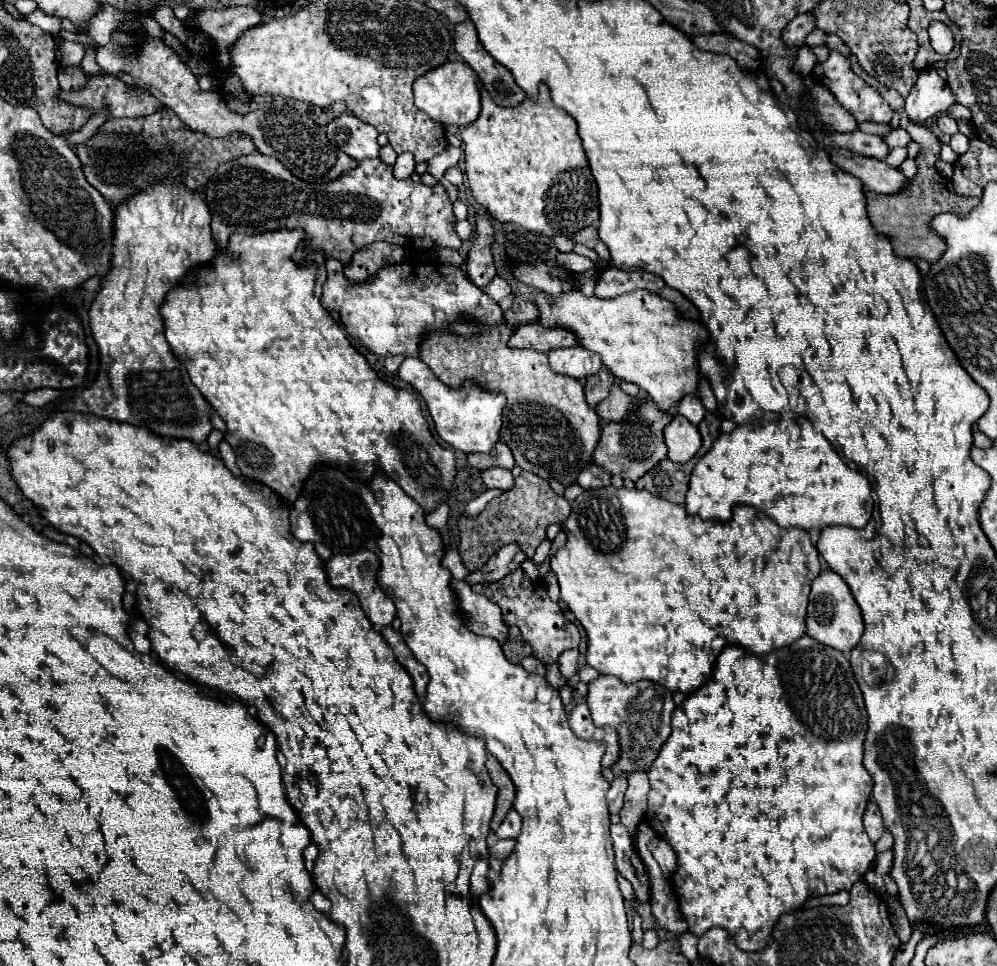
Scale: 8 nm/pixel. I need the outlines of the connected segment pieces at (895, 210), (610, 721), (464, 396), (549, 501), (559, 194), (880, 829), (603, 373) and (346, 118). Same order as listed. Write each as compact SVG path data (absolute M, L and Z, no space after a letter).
M828 35L828 37L826 37L826 47L828 47L828 49L836 49L836 51L840 51L840 53L844 53L844 55L850 57L850 61L854 63L854 71L856 71L864 81L868 81L872 87L876 87L892 109L898 112L899 115L902 115L900 127L906 129L906 131L910 133L912 141L916 141L916 143L920 145L920 151L918 151L918 157L916 157L918 173L916 173L912 179L908 179L906 187L904 187L900 193L896 193L896 195L878 195L878 193L866 191L864 195L866 195L866 209L868 209L868 217L870 217L872 227L874 227L880 235L888 237L888 241L892 243L894 253L896 253L898 257L908 257L908 259L920 257L920 259L924 259L924 261L928 261L928 263L934 263L936 257L940 257L940 255L944 253L946 245L944 245L944 241L930 229L932 217L938 215L938 213L946 213L946 211L958 213L958 215L966 215L968 211L972 211L972 209L980 203L980 199L978 199L978 197L962 197L962 195L958 195L958 193L952 189L950 181L944 179L944 177L936 171L934 163L940 159L940 141L938 141L938 137L936 137L928 127L910 123L910 121L906 119L906 113L904 113L905 100L896 90L887 88L885 85L881 85L874 77L870 77L870 75L856 63L856 61L858 61L856 55L850 51L850 47L848 47L838 35Z
M600 675L588 683L588 707L596 727L612 727L620 737L620 757L612 765L614 775L628 777L634 771L648 771L652 761L658 757L660 747L670 735L670 715L674 711L672 693L654 681L638 681L624 685L616 677Z
M406 357L398 369L398 377L410 383L426 401L430 417L434 419L438 435L450 443L454 449L464 453L490 453L492 447L500 439L502 427L502 411L506 405L506 397L502 393L488 393L476 385L464 385L462 389L452 389L444 385L424 361Z
M522 471L522 475L516 479L514 487L510 491L502 493L500 497L492 499L480 515L458 519L458 529L460 529L458 553L462 557L462 563L470 571L482 569L484 561L488 561L488 557L492 553L496 553L502 545L508 545L508 543L518 543L522 547L522 551L526 553L526 557L532 559L536 547L546 537L546 527L550 523L560 523L560 521L568 519L568 513L570 513L570 505L564 497L558 497L552 491L552 487L546 481L542 481L540 477L536 477L528 471Z
M540 85L540 97L534 101L526 97L516 107L500 107L492 101L490 93L480 87L482 111L476 121L462 129L460 137L464 143L466 175L474 199L488 209L488 213L500 223L514 223L528 231L556 237L598 225L598 185L590 173L590 165L578 135L578 123L564 111L558 109L550 99L548 85Z
M870 799L868 807L866 807L866 813L864 813L864 829L868 833L868 837L876 843L882 833L884 833L884 823L882 823L882 815L878 811L878 805Z
M602 367L598 373L586 377L586 383L584 383L584 393L586 393L586 401L590 407L594 407L598 401L606 399L608 397L608 391L610 387L614 385L614 377L612 373Z
M344 113L330 121L326 125L326 137L332 145L342 149L356 161L378 157L378 131L364 121L358 121L358 117L351 113Z

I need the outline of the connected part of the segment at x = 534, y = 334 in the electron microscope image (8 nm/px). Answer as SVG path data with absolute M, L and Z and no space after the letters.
M532 323L532 325L518 327L512 333L512 337L508 339L508 345L510 347L526 347L526 349L546 353L546 351L556 349L556 347L572 347L572 345L576 345L576 337L570 331L560 329L560 327L544 329L542 325Z

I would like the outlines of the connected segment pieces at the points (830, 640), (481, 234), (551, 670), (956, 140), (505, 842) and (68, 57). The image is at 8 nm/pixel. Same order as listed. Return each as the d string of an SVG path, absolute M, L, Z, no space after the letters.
M830 569L820 573L812 581L810 605L808 605L808 617L806 617L806 635L820 641L822 645L840 649L844 655L848 655L858 645L862 633L864 633L862 613L860 613L856 599L852 597L846 581Z
M476 217L476 229L478 229L478 237L474 239L474 245L466 259L466 273L476 287L484 289L496 277L496 267L490 251L494 229L482 217Z
M552 663L552 665L546 665L546 681L548 681L548 685L552 685L554 689L558 689L558 687L562 687L562 685L566 685L566 679L560 675L560 671L558 671L558 663Z
M962 133L952 135L952 139L950 139L950 147L952 147L958 155L964 155L964 153L968 151L968 137L962 135Z
M500 839L490 847L490 867L496 873L500 873L504 861L510 857L514 847L516 847L516 839Z
M63 40L56 46L56 58L61 65L78 67L85 55L82 44Z

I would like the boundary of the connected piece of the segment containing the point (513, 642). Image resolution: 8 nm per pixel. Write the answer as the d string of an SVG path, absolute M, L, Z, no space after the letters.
M510 627L510 633L508 633L508 639L506 643L502 645L502 651L504 651L504 657L510 661L510 663L520 663L524 657L528 657L532 653L530 645L522 639L520 631L516 627Z

